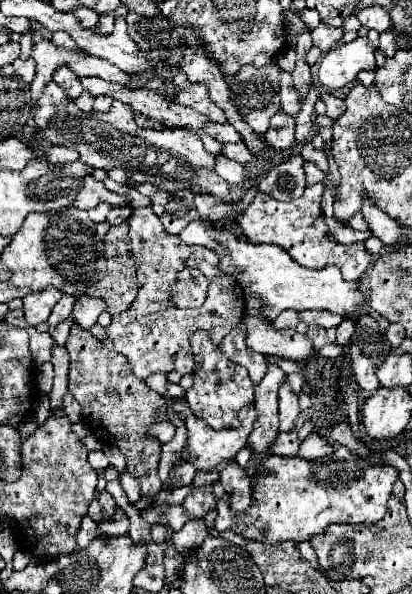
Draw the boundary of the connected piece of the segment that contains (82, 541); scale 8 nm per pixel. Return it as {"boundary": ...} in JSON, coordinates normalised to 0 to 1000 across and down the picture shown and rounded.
{"boundary":[[[204,867],[204,870],[199,870],[199,884],[194,884],[194,891],[189,891],[189,901],[184,901],[189,918],[194,918],[194,921],[209,921],[209,918],[218,914],[218,907],[228,907],[228,904],[238,904],[238,901],[243,901],[243,897],[238,897],[233,880],[223,877],[223,870],[218,870],[218,867]]]}

